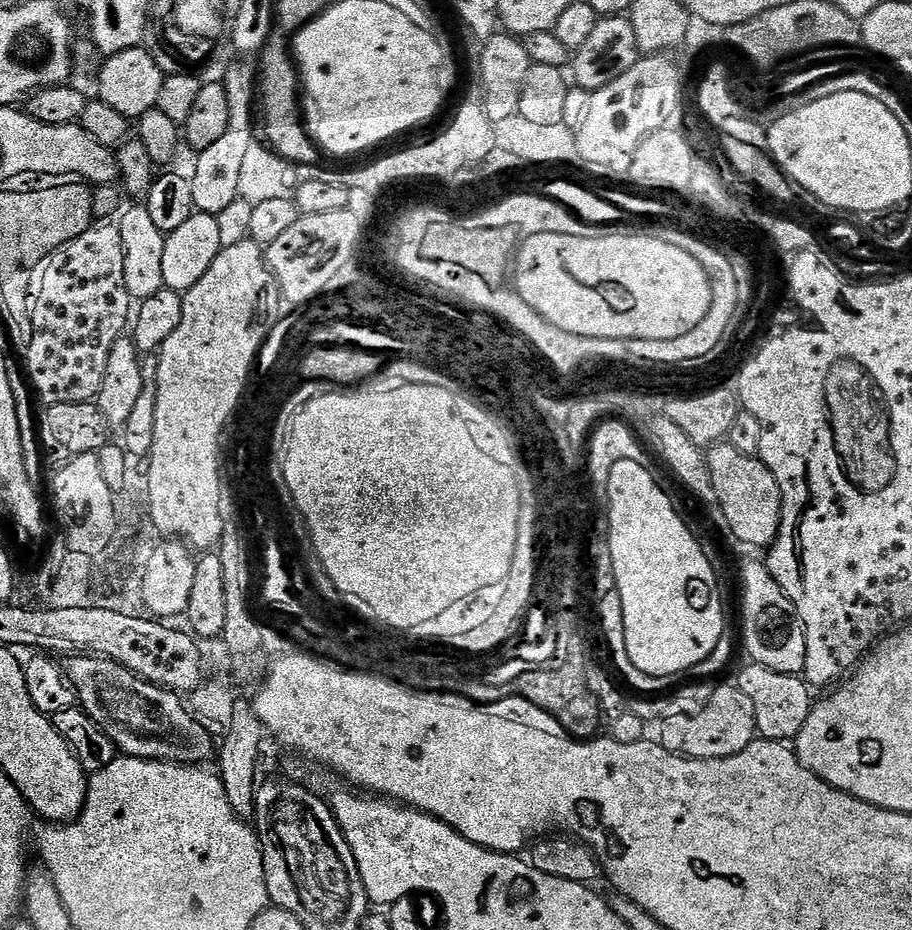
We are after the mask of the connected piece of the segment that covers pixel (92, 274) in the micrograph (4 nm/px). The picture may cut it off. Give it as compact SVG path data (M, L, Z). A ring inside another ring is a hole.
M96 222L92 227L86 229L78 238L66 242L66 246L58 246L36 269L34 277L34 291L30 296L30 311L32 314L32 341L30 346L23 353L24 360L28 363L28 376L32 379L32 384L36 387L36 392L40 395L41 405L61 404L70 402L71 404L91 404L97 399L102 390L102 382L106 378L106 362L110 362L110 350L114 350L114 342L118 342L120 336L125 335L130 324L128 311L133 311L134 301L132 295L126 290L126 246L122 246L122 234L119 223L116 222Z

